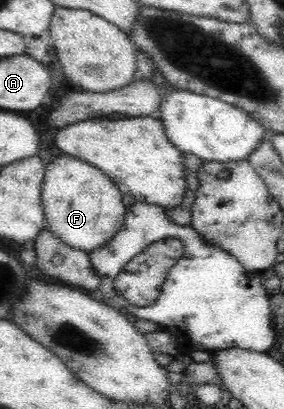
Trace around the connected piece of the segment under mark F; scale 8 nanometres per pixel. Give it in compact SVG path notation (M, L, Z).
M66 154L50 159L44 169L41 198L46 228L86 254L104 247L124 225L127 197L103 171Z

